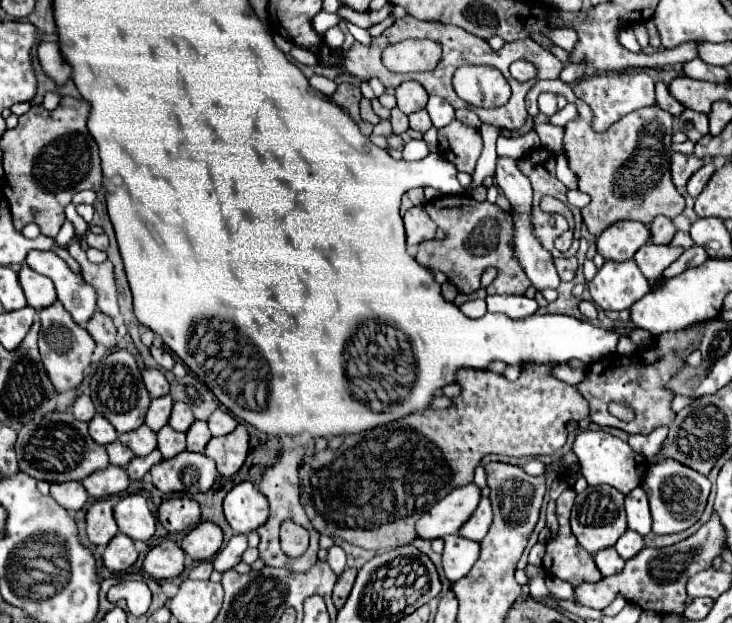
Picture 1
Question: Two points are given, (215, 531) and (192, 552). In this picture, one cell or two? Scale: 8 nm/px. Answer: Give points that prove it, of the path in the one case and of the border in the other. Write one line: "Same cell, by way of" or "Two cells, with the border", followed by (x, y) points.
Same cell, by way of (204, 539)

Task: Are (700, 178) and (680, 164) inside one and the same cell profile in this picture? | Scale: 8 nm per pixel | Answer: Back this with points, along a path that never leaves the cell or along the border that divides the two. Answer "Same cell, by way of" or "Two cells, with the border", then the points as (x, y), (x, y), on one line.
Two cells, with the border (685, 189), (690, 177), (705, 163)

